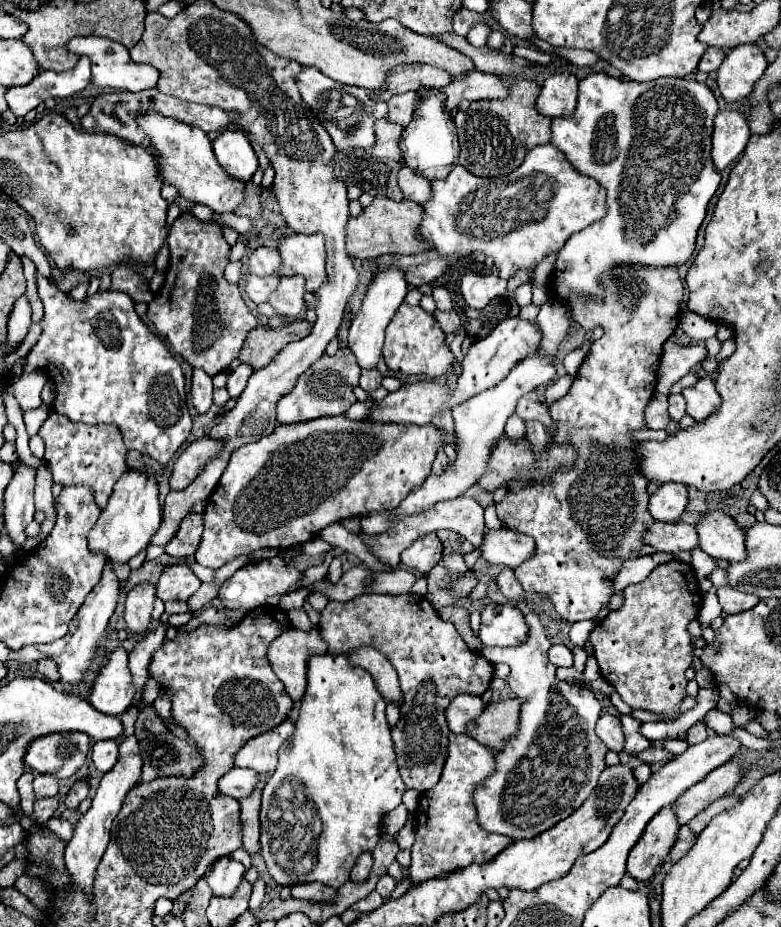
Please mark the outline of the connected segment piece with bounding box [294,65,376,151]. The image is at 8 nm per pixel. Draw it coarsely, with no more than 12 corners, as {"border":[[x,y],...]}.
{"border":[[316,67],[294,79],[336,149],[374,145],[374,101]]}

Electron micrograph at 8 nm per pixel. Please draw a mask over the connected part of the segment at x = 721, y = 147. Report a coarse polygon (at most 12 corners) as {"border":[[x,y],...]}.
{"border":[[740,111],[714,121],[712,159],[726,169],[746,149],[750,127]]}

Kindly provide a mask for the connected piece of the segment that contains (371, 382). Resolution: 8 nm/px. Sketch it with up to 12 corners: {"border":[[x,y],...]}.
{"border":[[362,369],[360,387],[368,393],[382,385],[378,369]]}

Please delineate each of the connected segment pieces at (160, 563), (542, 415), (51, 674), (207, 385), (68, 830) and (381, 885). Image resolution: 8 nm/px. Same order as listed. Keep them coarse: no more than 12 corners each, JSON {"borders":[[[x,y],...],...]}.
{"borders":[[[168,555],[144,561],[130,573],[126,593],[142,581],[156,585],[164,565],[172,563]],[[522,397],[516,413],[526,419],[538,419],[552,433],[556,423],[548,407],[530,397]],[[40,659],[38,673],[54,681],[58,665],[54,659]],[[194,369],[190,393],[204,415],[212,405],[212,377]],[[52,817],[46,827],[60,839],[72,839],[72,823]],[[390,875],[376,883],[378,891],[384,899],[396,887],[394,877]]]}

